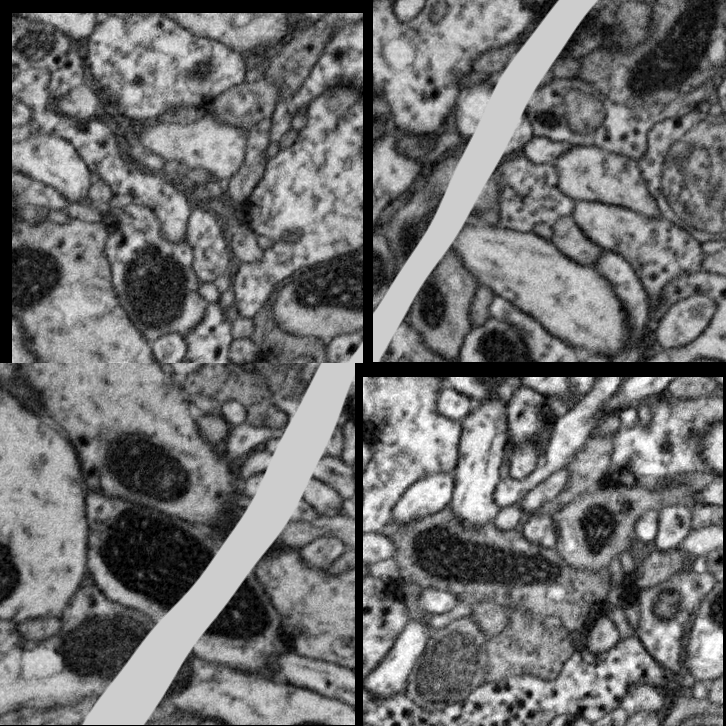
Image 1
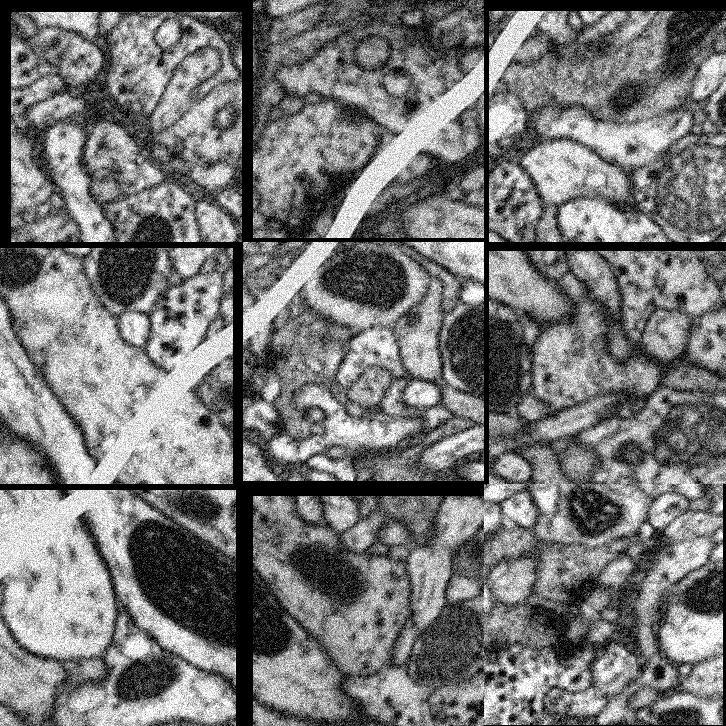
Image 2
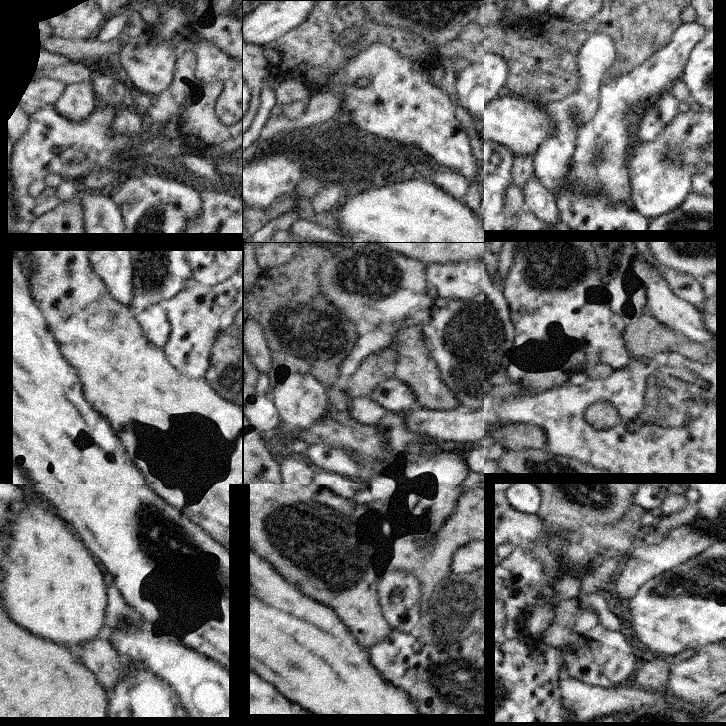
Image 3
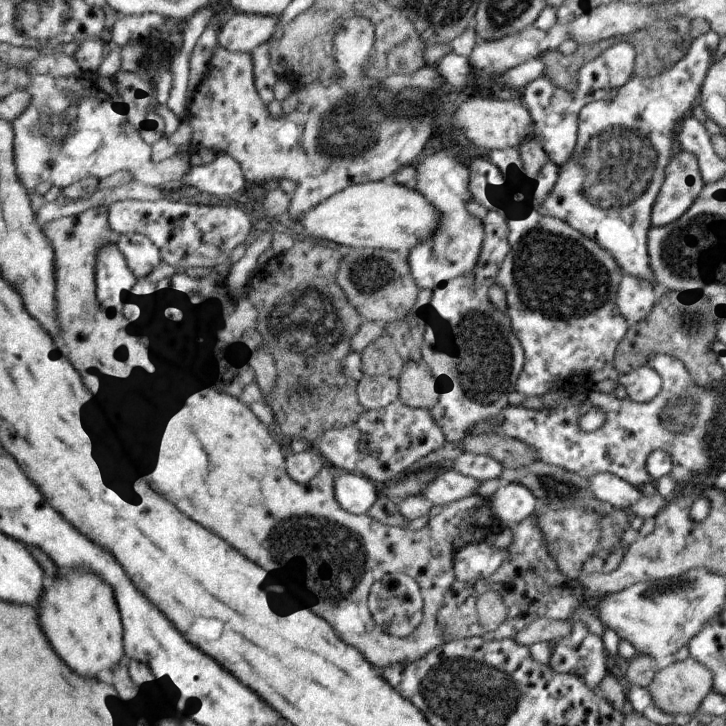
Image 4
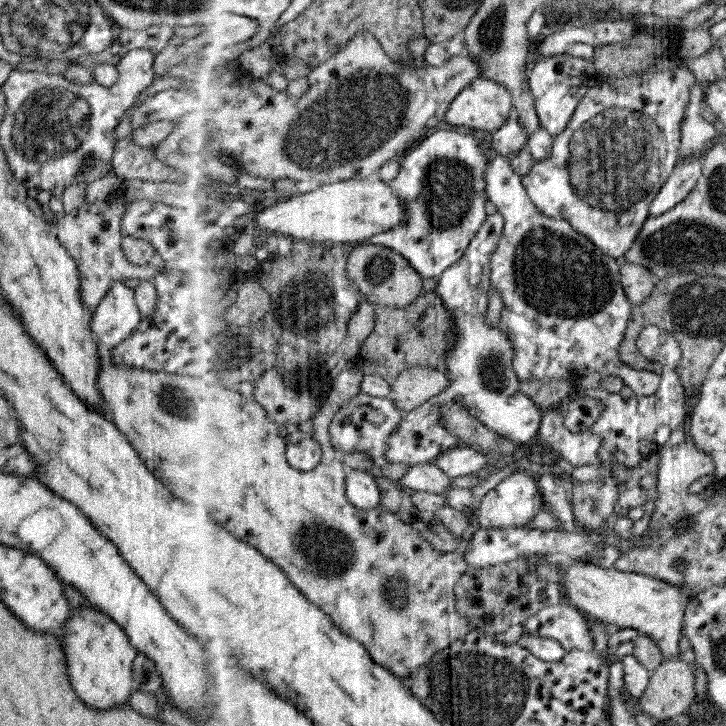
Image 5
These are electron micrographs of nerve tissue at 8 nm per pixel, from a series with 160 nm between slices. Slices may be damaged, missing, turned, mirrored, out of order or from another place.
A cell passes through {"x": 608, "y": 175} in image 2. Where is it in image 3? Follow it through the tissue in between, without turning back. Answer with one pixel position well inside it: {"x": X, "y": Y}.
{"x": 515, "y": 122}

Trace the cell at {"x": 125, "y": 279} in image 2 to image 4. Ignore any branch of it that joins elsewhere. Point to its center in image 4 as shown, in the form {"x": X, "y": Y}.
{"x": 143, "y": 255}

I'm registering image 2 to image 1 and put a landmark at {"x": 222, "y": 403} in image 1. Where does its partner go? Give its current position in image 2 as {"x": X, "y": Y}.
{"x": 252, "y": 417}

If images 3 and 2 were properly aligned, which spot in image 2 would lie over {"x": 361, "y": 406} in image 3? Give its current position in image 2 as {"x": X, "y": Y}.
{"x": 368, "y": 408}

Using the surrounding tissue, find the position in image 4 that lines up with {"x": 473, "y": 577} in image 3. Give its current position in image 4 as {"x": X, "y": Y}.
{"x": 465, "y": 589}

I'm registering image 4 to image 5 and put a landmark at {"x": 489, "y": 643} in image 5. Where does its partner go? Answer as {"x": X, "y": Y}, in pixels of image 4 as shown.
{"x": 489, "y": 650}

